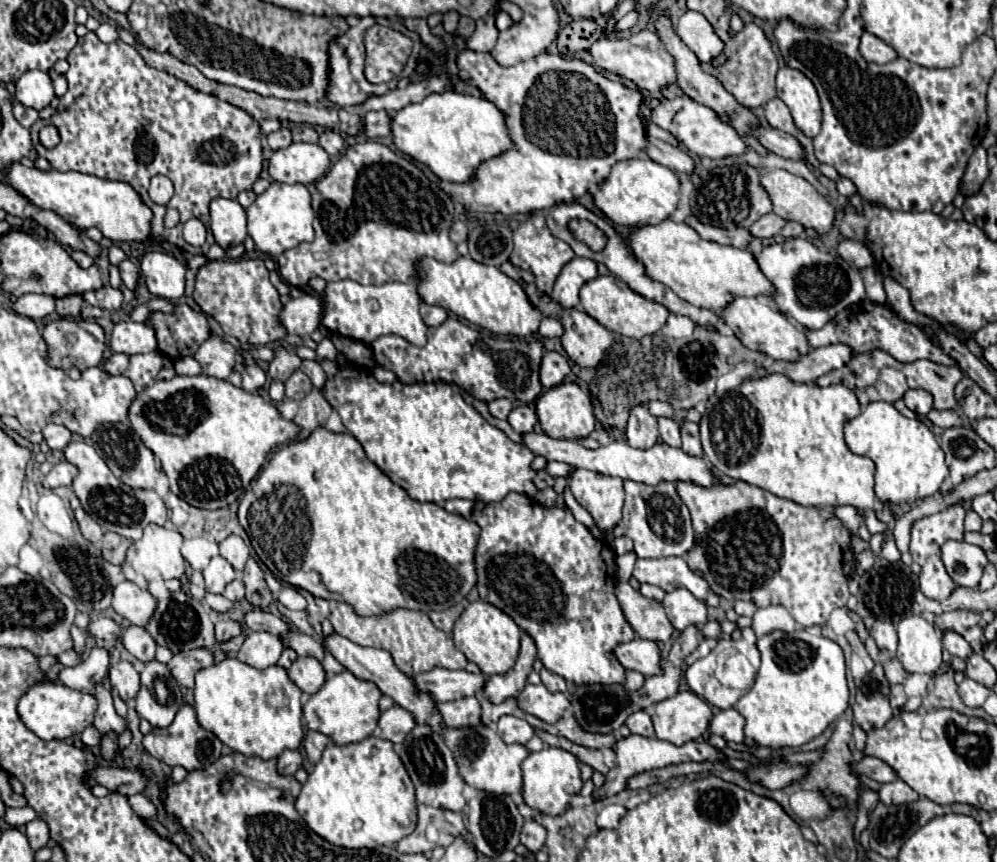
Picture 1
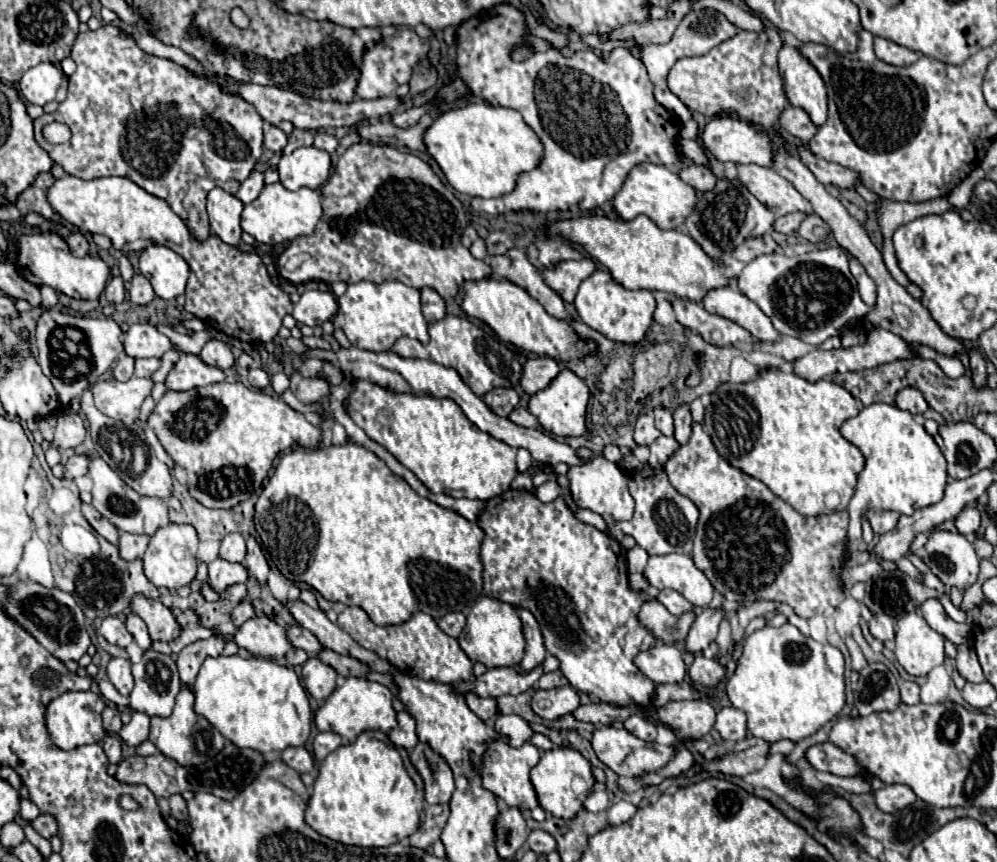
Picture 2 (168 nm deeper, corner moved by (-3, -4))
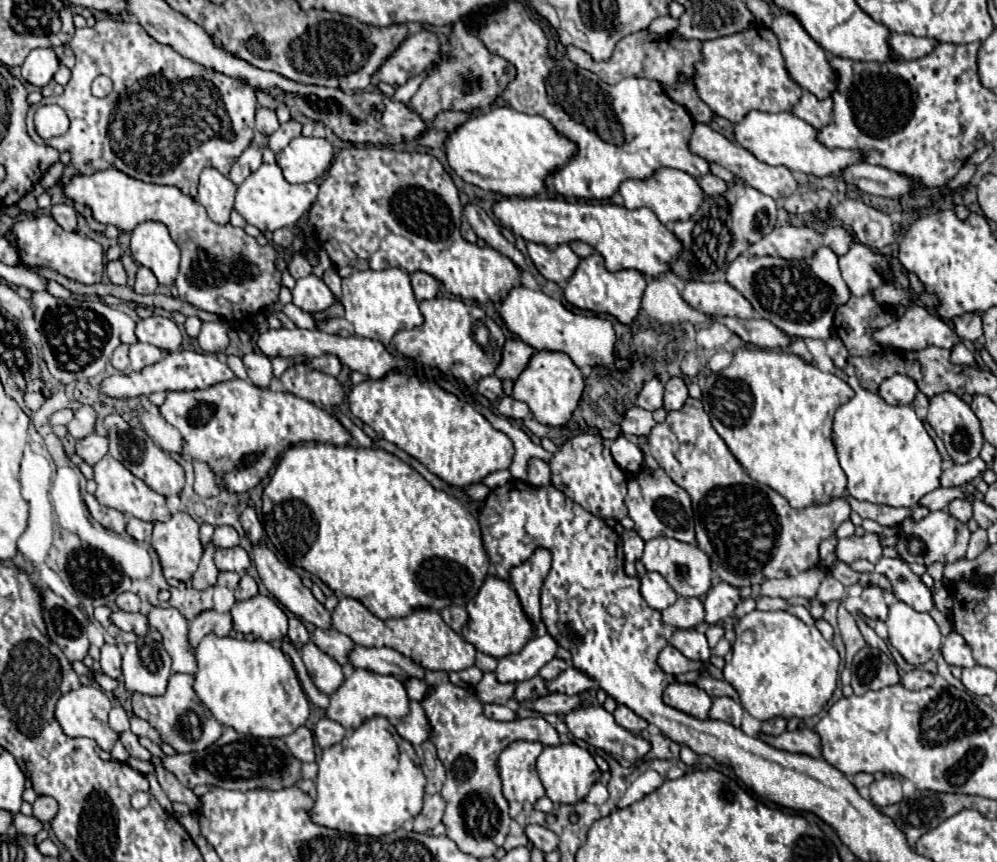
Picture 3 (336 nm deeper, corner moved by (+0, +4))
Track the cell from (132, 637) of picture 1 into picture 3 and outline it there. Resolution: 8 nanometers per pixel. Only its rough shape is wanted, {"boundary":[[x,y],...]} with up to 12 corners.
{"boundary":[[131,592],[117,598],[125,612],[139,612],[139,598]]}

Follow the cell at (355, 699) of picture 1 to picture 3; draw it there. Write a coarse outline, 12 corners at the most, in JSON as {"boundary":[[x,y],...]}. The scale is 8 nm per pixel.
{"boundary":[[357,668],[331,694],[327,718],[345,730],[409,712],[395,676]]}

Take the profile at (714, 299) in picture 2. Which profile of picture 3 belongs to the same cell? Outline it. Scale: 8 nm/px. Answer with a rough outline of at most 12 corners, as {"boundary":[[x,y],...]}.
{"boundary":[[689,282],[681,296],[707,316],[755,318],[727,282]]}

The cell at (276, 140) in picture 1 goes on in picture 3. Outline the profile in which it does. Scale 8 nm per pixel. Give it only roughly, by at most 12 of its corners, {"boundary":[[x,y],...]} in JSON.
{"boundary":[[259,106],[255,130],[271,136],[279,128],[275,112]]}

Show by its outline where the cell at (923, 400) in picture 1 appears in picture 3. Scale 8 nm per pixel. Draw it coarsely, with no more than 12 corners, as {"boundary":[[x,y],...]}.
{"boundary":[[909,376],[883,380],[879,396],[891,404],[913,404],[919,388]]}

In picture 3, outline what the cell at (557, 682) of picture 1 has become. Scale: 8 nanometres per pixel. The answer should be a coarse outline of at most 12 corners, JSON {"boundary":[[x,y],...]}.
{"boundary":[[553,658],[539,670],[543,680],[557,678],[567,666]]}

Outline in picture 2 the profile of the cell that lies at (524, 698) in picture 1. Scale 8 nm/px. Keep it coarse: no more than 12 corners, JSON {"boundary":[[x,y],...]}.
{"boundary":[[570,684],[536,690],[532,710],[546,720],[570,714],[580,696]]}

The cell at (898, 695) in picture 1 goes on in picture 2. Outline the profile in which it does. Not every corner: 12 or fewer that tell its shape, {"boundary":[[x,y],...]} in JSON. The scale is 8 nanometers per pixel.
{"boundary":[[902,682],[900,696],[904,704],[920,702],[920,686]]}

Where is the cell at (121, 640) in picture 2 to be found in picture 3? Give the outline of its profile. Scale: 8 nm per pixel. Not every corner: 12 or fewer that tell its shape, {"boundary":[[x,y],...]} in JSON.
{"boundary":[[111,612],[111,622],[123,632],[145,636],[149,624],[143,614]]}

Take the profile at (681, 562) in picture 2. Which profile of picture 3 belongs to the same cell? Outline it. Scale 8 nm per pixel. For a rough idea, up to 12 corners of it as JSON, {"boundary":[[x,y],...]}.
{"boundary":[[673,538],[645,542],[641,562],[679,596],[711,588],[709,558]]}

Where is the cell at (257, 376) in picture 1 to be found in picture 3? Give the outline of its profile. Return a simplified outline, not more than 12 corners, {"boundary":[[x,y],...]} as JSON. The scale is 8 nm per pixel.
{"boundary":[[263,354],[243,356],[249,380],[269,386],[271,360]]}

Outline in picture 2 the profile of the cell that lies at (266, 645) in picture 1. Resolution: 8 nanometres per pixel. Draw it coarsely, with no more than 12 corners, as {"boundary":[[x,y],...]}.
{"boundary":[[254,616],[234,642],[254,656],[282,660],[292,648],[284,626]]}

